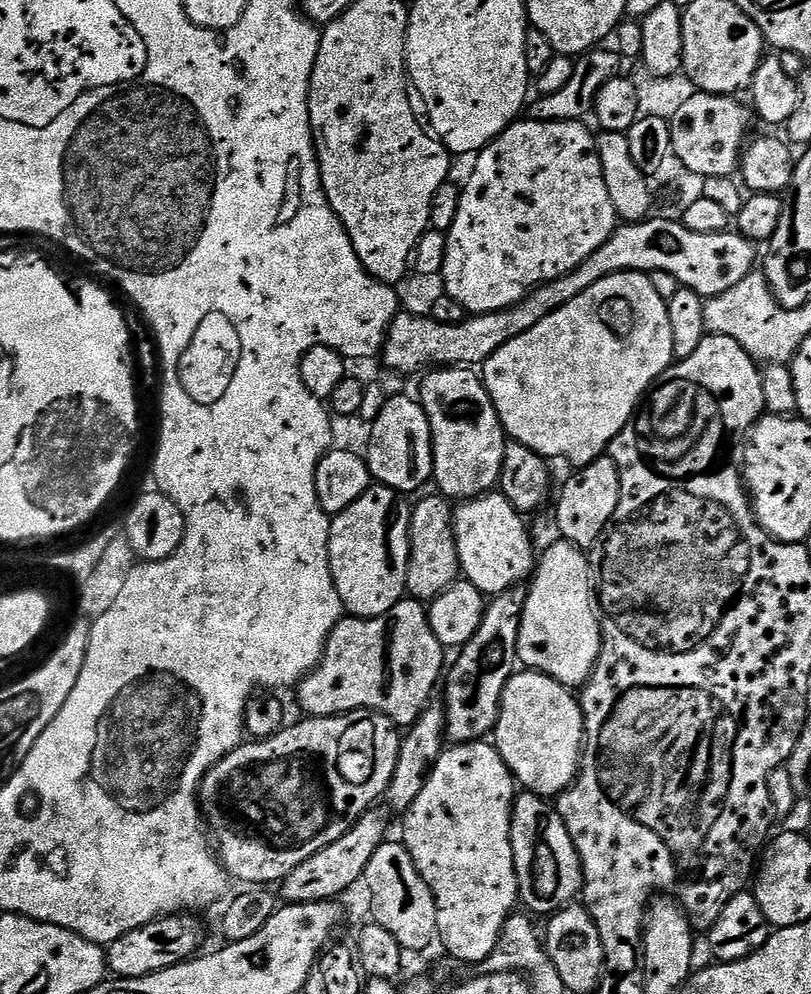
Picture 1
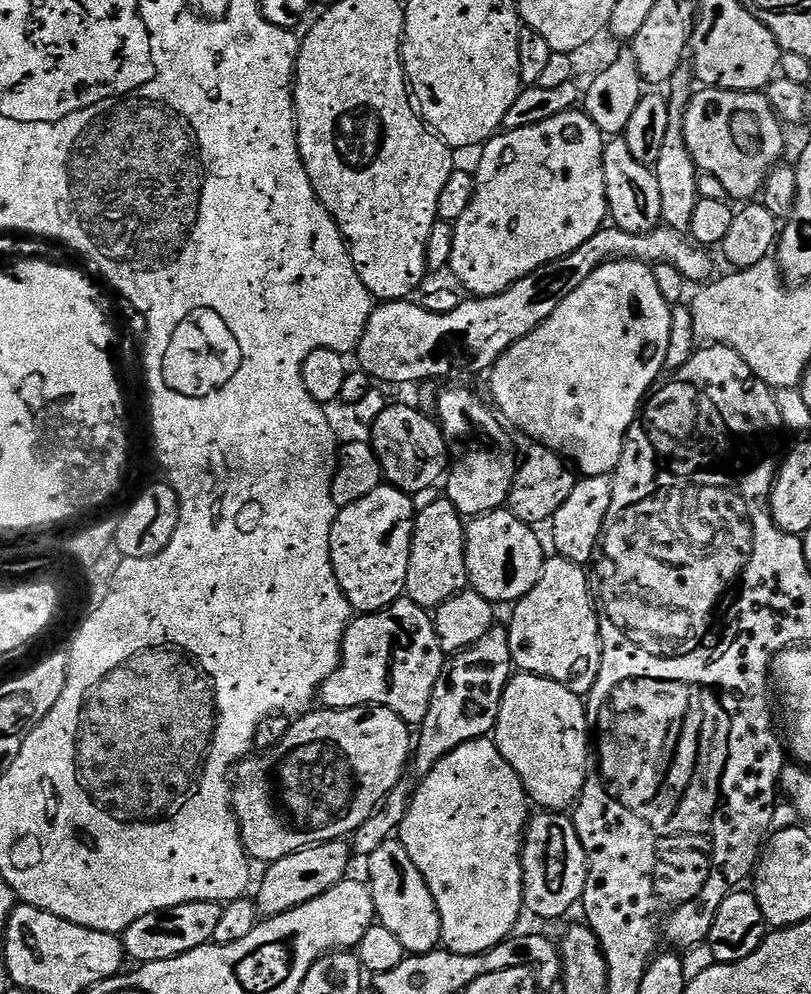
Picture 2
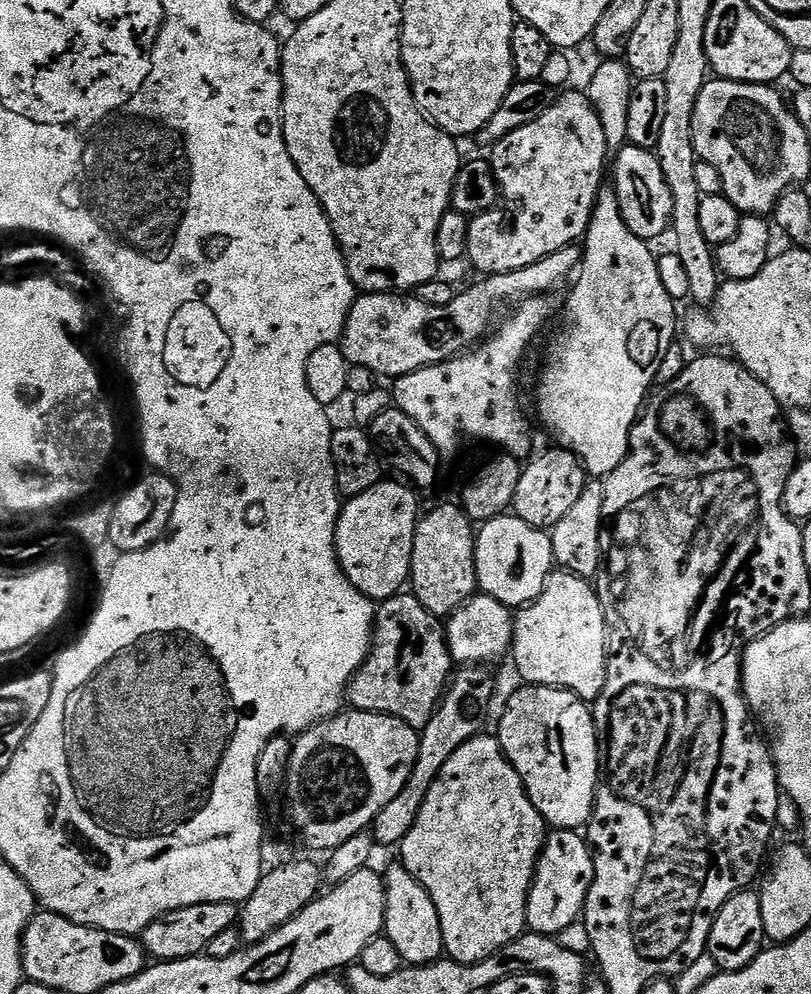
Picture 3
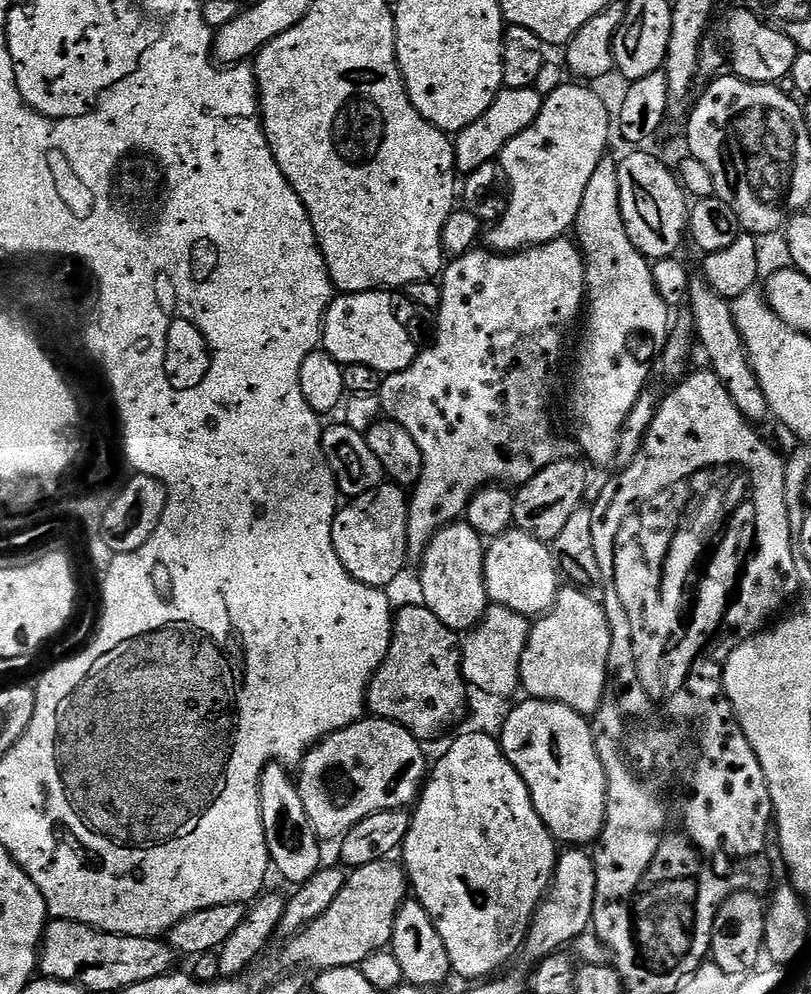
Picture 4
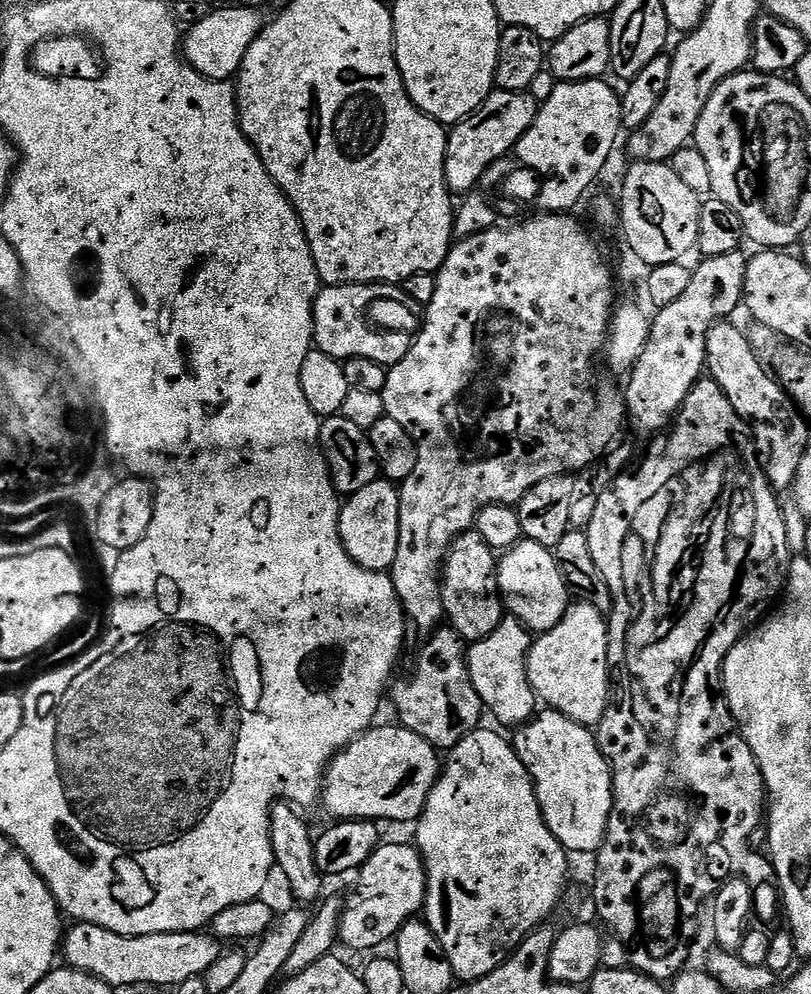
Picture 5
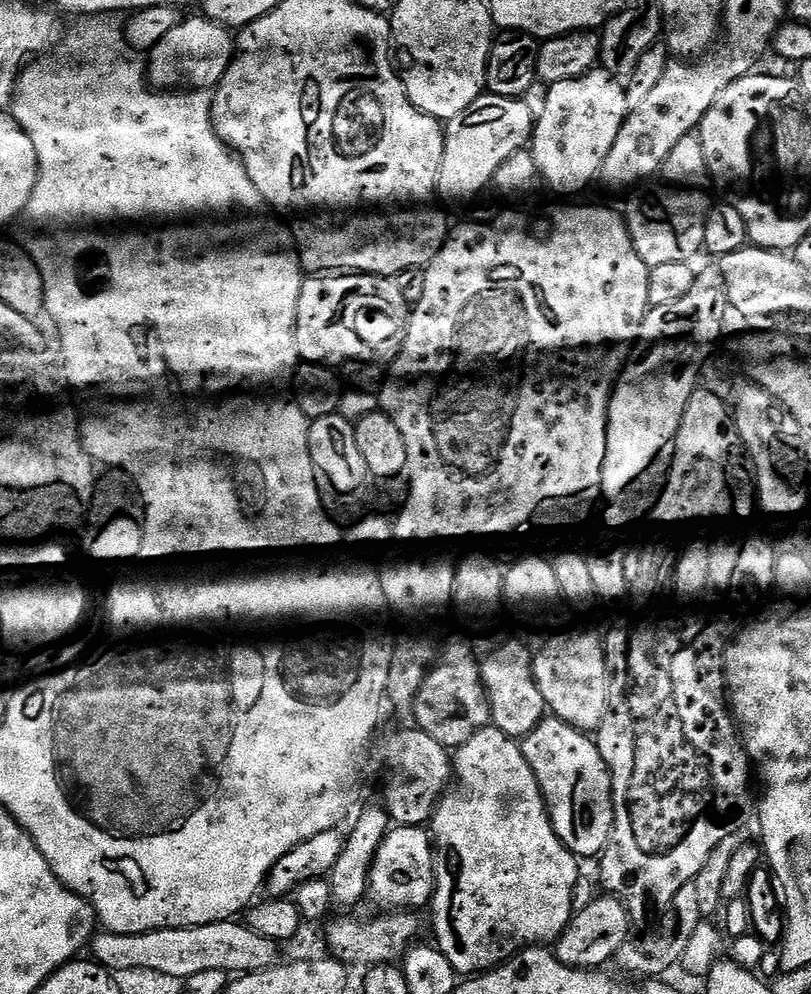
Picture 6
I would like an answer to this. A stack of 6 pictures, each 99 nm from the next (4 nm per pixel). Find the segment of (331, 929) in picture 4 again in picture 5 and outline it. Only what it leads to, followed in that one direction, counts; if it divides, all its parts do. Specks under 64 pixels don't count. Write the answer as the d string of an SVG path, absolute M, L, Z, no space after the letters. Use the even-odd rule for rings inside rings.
M387 842L376 847L372 857L358 869L356 878L356 889L344 900L339 943L356 952L364 952L387 940L389 943L402 925L423 909L428 879L424 873L424 860L415 846Z

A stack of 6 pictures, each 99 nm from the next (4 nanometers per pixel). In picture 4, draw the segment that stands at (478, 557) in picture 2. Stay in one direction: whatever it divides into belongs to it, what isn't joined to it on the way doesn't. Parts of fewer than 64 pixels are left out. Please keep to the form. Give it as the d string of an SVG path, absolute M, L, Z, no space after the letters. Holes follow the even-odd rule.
M519 530L506 531L487 545L484 577L492 604L501 604L529 618L547 612L556 603L556 593L562 587L562 576L551 547L545 541Z

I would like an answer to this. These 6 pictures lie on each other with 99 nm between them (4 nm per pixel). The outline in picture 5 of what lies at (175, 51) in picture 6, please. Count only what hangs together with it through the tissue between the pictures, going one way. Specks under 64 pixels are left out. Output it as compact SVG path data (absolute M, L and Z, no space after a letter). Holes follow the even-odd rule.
M217 7L202 22L187 29L182 40L182 55L204 79L231 81L239 73L246 52L258 38L261 27L262 19L256 8Z

